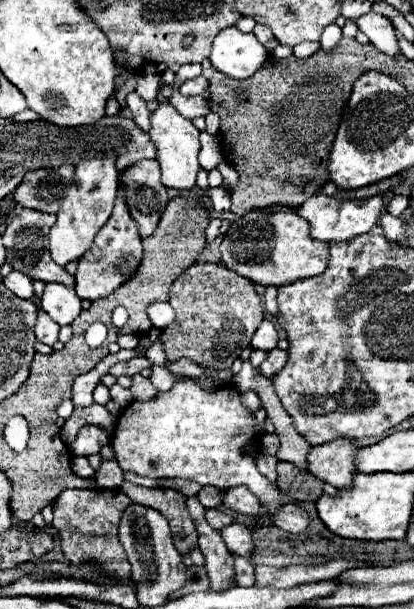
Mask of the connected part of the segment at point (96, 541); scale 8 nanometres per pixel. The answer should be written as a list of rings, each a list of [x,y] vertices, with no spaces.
[[[63,490],[57,496],[57,502],[53,504],[53,522],[51,526],[61,536],[61,550],[65,558],[73,564],[83,560],[97,560],[103,564],[103,568],[119,578],[131,576],[129,560],[123,552],[123,546],[119,542],[119,520],[123,510],[131,504],[131,500],[121,490]]]

